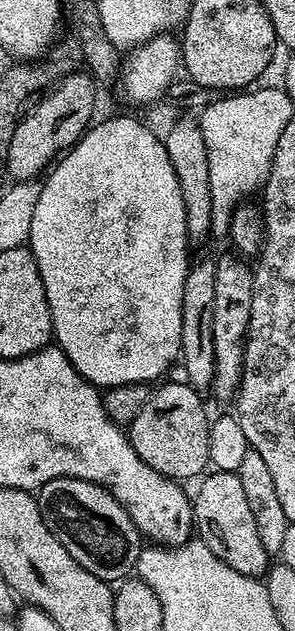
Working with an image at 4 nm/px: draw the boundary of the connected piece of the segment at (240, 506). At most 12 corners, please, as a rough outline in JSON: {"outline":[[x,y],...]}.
{"outline":[[238,472],[193,493],[198,540],[246,577],[269,555]]}

